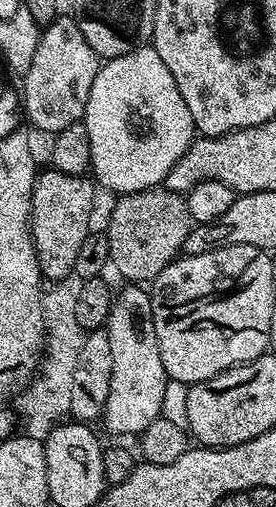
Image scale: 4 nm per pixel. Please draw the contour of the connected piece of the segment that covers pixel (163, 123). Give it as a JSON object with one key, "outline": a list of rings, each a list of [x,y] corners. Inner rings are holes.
{"outline":[[[147,44],[124,56],[105,59],[96,72],[96,80],[92,80],[92,88],[94,90],[88,92],[84,121],[90,145],[90,165],[97,185],[110,189],[117,196],[161,187],[168,172],[172,172],[184,152],[188,152],[196,131],[192,112],[188,112],[188,104],[184,104],[184,96],[180,96],[172,72],[168,72],[164,60],[160,60],[160,52]]]}

